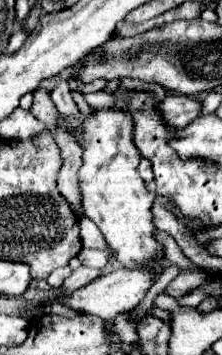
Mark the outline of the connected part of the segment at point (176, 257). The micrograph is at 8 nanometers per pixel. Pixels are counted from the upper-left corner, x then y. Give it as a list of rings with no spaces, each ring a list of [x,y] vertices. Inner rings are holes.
[[[155,231],[155,238],[165,245],[165,257],[169,263],[178,265],[181,269],[189,267],[191,261],[187,259],[171,235]]]

